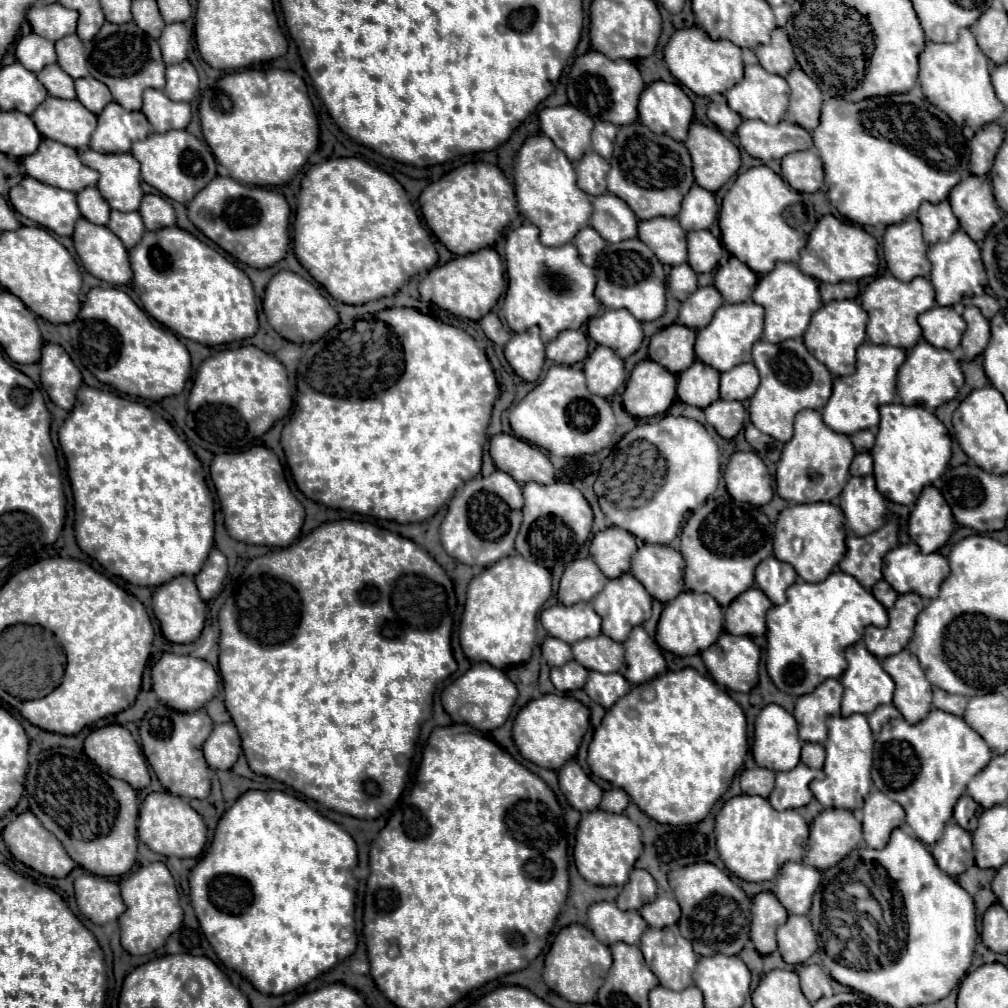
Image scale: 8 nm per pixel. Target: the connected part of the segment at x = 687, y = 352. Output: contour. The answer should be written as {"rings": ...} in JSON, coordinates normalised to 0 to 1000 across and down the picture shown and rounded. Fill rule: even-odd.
{"rings":[[[667,321],[645,335],[643,353],[665,369],[673,371],[679,365],[685,365],[690,355],[688,337],[690,329],[687,325],[679,325],[679,321]]]}

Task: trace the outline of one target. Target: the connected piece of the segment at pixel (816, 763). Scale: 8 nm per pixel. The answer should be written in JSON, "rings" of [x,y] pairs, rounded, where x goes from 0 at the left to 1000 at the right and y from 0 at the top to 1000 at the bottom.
{"rings":[[[798,736],[796,756],[802,758],[804,762],[815,762],[817,760],[817,740],[812,736]]]}

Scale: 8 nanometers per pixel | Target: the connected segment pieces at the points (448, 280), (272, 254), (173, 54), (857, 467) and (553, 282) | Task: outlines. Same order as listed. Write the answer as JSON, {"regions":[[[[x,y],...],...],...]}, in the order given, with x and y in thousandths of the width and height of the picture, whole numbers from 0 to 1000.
{"regions":[[[[480,246],[464,254],[454,254],[438,264],[433,264],[415,284],[419,298],[431,300],[433,304],[464,317],[476,317],[478,313],[482,313],[492,304],[500,286],[500,264],[490,246]]],[[[214,175],[187,202],[188,220],[212,242],[250,266],[268,266],[284,254],[288,204],[276,190],[258,185],[244,185],[226,175]]],[[[181,22],[167,24],[157,40],[161,58],[165,63],[177,63],[187,56],[187,44],[188,44],[188,32]]],[[[853,448],[847,452],[845,462],[843,462],[843,470],[845,472],[857,472],[857,470],[865,470],[865,452],[861,448]]],[[[518,222],[516,226],[504,230],[502,264],[504,290],[500,298],[500,315],[510,329],[520,329],[526,323],[536,323],[538,337],[546,339],[558,327],[573,327],[595,308],[595,302],[591,302],[589,296],[589,268],[575,258],[571,244],[538,244],[534,238],[534,226],[530,222]]]]}

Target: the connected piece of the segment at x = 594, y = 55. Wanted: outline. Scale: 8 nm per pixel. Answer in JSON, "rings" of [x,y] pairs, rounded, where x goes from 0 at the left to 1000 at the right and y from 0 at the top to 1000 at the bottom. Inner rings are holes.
{"rings":[[[583,50],[573,56],[563,73],[563,99],[587,119],[607,121],[611,125],[629,123],[633,119],[633,97],[639,89],[639,79],[625,60],[605,60],[593,50]]]}

